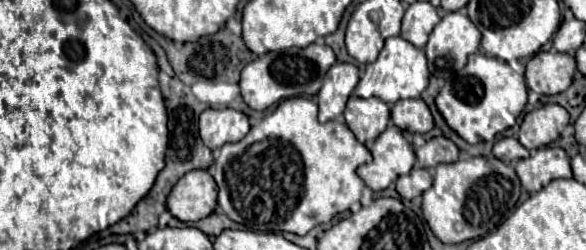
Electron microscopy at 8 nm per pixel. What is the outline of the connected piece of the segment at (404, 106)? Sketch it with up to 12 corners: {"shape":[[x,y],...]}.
{"shape":[[422,99],[392,105],[392,121],[408,133],[428,133],[432,113]]}

